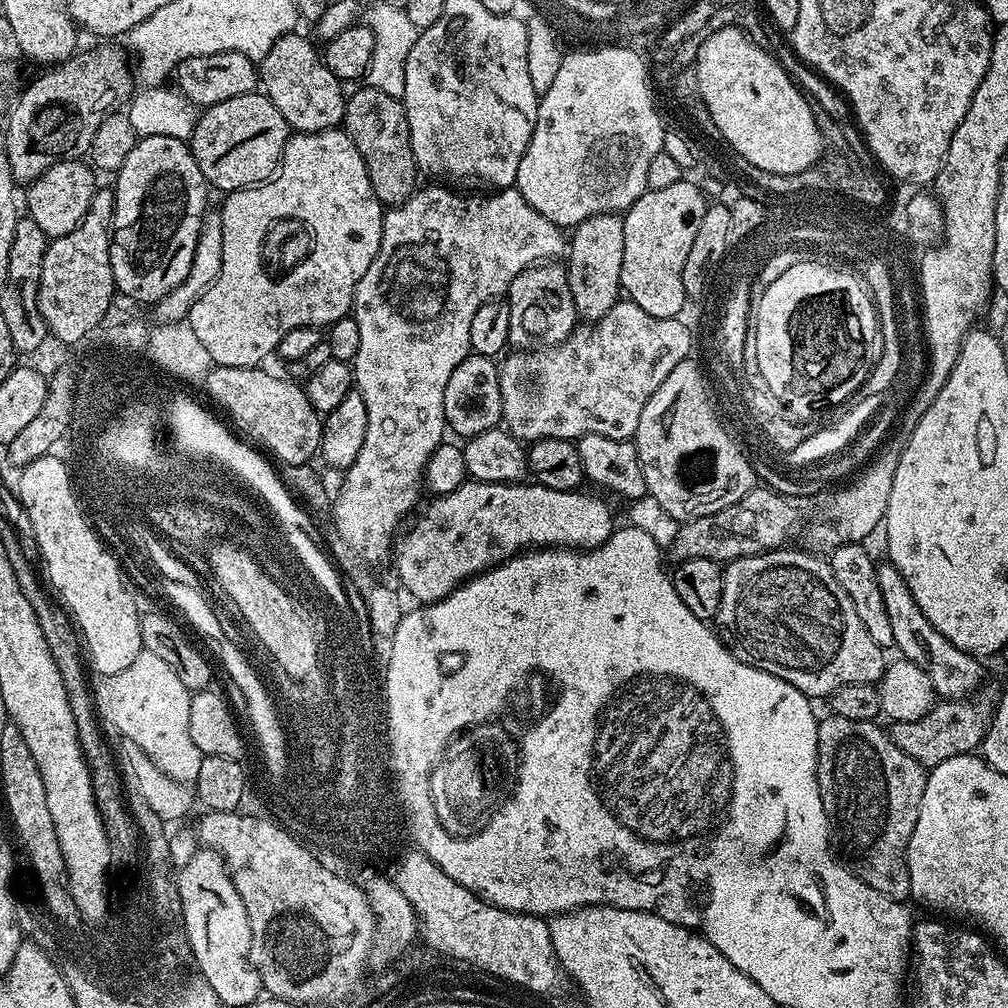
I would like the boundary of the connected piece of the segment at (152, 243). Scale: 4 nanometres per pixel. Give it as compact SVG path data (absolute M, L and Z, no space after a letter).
M139 137L134 150L130 150L126 162L122 162L119 172L115 173L114 180L116 205L110 242L112 272L168 272L170 284L177 288L184 283L186 274L190 274L200 227L209 207L210 185L202 170L198 170L198 162L194 162L191 147L174 137Z

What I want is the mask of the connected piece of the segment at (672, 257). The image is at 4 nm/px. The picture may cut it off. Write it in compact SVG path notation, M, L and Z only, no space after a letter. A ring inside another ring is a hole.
M681 178L674 182L674 186L665 186L662 190L649 188L623 213L626 246L622 250L620 287L627 299L642 306L646 314L654 314L654 318L676 318L683 310L684 296L678 277L682 273L682 266L686 266L686 254L690 254L690 245L698 235L698 226L702 226L702 214L706 214L708 205L709 201L699 186Z

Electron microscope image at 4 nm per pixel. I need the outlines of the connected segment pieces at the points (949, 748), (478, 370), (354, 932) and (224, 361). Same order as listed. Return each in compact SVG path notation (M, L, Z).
M965 698L962 700L941 699L939 702L933 704L929 712L922 714L922 718L914 718L910 722L895 721L891 725L890 735L894 746L898 746L898 750L910 754L910 758L914 758L914 762L918 762L924 765L925 769L930 770L934 766L946 762L946 758L958 758L959 756L975 753L980 745L984 743L984 735L988 729L989 719L990 712L987 712L976 701L976 698Z
M468 355L450 374L444 387L444 423L449 433L457 432L460 438L477 436L501 423L502 390L500 371L491 356Z
M208 810L204 814L205 816L200 820L200 825L195 825L194 831L203 847L220 853L220 857L224 859L224 865L228 867L230 878L234 882L234 890L238 890L238 898L242 898L242 906L246 906L246 918L250 918L250 954L248 955L248 961L252 963L252 969L260 976L261 989L269 997L284 999L286 1002L294 1003L297 1006L328 1004L331 1000L346 999L360 984L360 975L364 972L364 966L366 967L369 963L369 952L376 930L375 916L371 912L361 885L359 883L351 884L346 877L331 872L318 857L312 856L314 852L311 847L297 839L281 823L258 817L243 816L238 811L218 812Z
M340 126L321 132L296 132L289 135L279 169L271 180L251 188L239 188L237 192L229 192L223 200L224 205L219 205L218 208L222 218L222 270L212 285L196 299L194 306L188 311L186 322L206 348L213 365L254 368L263 365L263 360L275 353L278 342L282 342L282 337L290 330L302 326L327 326L351 313L354 290L362 274L370 270L370 262L374 262L374 254L378 254L378 246L382 242L386 208L374 194L374 186L370 186L370 174L366 174L366 162L362 162L358 146L354 146L352 139Z

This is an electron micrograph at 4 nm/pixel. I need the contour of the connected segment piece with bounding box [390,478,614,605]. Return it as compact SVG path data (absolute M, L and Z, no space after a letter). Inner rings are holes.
M469 478L458 490L436 496L419 509L416 521L395 537L390 564L396 567L401 586L425 605L436 603L464 581L525 550L597 548L613 534L612 512L606 501L584 491L550 490L535 482L499 484Z

